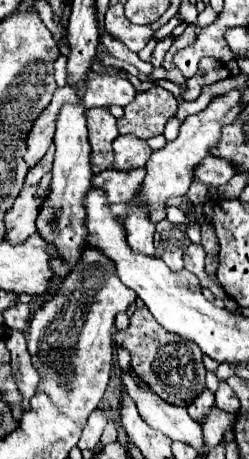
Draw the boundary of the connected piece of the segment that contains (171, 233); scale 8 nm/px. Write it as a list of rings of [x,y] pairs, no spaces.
[[[168,220],[156,224],[156,234],[154,234],[156,256],[164,260],[170,270],[182,270],[184,266],[182,256],[188,244],[190,238],[186,236],[186,228],[182,224],[172,224]]]

